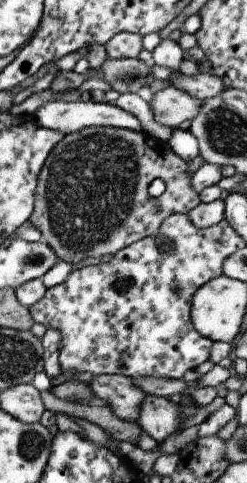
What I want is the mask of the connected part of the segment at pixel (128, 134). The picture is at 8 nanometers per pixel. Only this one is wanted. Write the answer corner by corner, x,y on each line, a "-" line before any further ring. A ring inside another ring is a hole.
87,127
74,133
66,134
52,149
47,156
46,163
43,165
38,176
38,185
36,186
36,195
34,202
34,211
29,220
35,225
36,229
42,234
42,240
45,241
58,256
59,260
68,263
77,264
85,258
99,258
105,254
115,254
122,248
144,239
145,237
153,237
158,234
161,223
175,213
186,214
194,206
200,203
199,193
193,188
192,176
189,173
189,163
185,162
178,154
173,152
167,141
161,141
143,131
135,132
132,130
123,130
122,128
111,127
-
155,178
161,178
165,183
165,191
159,197
151,197
149,195
149,186
-
155,206
161,206
161,212
155,212

